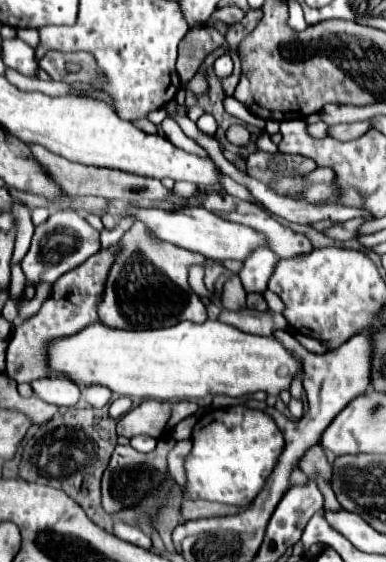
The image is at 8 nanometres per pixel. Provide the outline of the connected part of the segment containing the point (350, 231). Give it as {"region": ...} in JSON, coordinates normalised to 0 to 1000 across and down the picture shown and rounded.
{"region":[[[917,388],[904,390],[904,393],[878,393],[863,404],[842,407],[837,418],[858,422],[858,425],[873,425],[873,429],[904,429],[904,425],[920,425],[933,402],[953,391],[951,388]]]}

